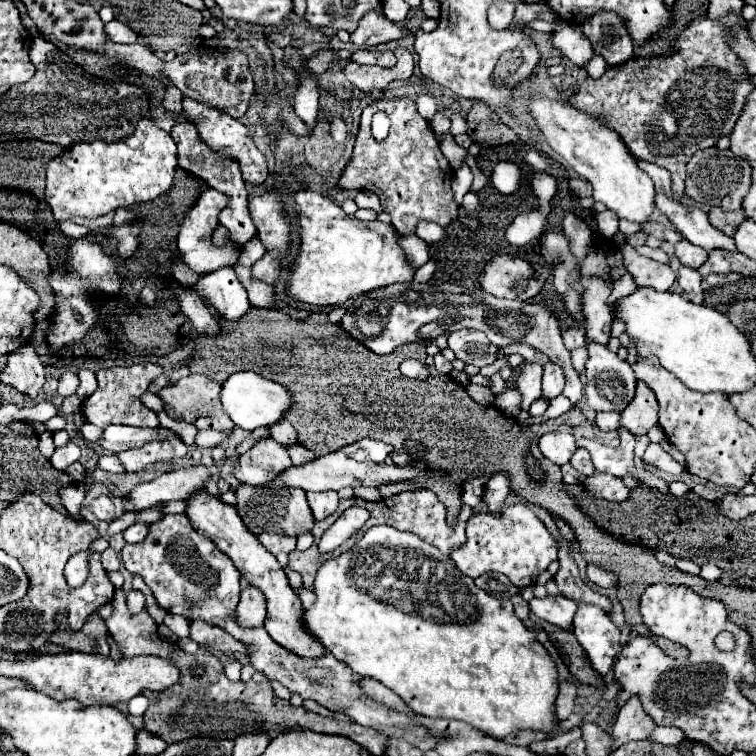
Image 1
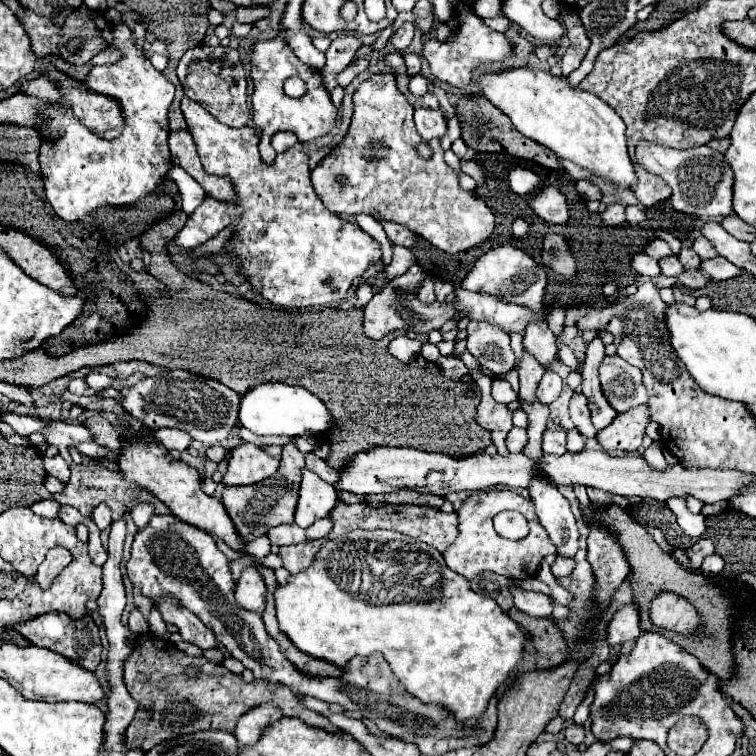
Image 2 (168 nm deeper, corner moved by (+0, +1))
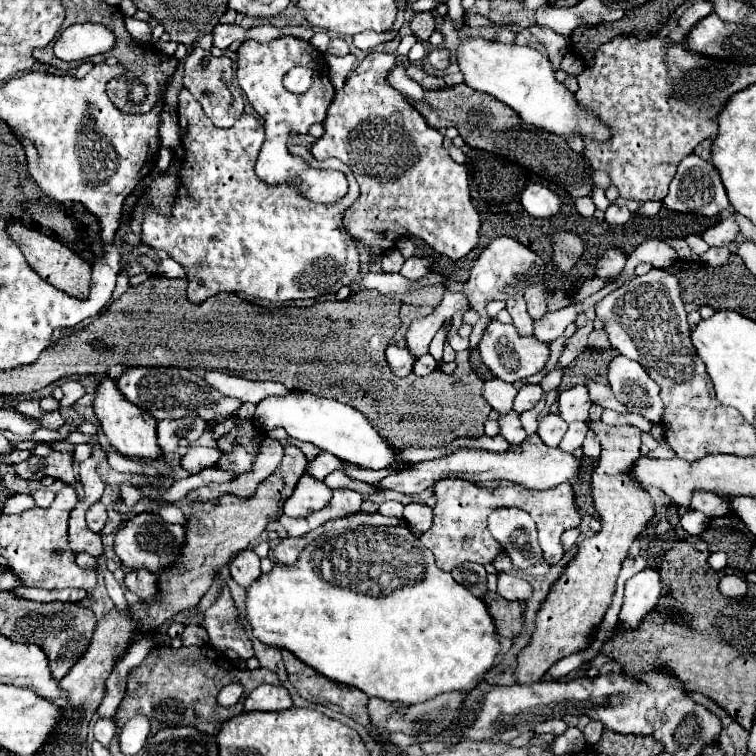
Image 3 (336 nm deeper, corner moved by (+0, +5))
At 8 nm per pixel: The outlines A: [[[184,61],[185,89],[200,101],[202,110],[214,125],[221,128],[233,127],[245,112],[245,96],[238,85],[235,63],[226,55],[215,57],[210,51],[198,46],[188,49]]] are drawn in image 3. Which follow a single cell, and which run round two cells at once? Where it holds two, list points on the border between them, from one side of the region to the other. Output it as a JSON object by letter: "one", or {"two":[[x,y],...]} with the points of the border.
{"A":"one"}

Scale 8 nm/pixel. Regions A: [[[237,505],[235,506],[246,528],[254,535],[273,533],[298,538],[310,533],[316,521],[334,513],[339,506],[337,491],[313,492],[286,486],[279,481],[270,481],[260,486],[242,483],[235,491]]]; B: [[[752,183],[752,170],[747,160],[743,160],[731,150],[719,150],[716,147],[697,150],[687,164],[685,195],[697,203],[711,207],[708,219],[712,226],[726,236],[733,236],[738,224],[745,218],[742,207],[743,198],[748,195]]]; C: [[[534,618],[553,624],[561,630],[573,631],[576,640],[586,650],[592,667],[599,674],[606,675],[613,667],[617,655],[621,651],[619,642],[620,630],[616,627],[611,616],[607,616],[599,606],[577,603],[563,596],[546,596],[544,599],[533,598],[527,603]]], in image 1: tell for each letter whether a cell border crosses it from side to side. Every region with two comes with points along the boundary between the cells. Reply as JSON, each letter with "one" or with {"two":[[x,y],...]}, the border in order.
{"A":{"two":[[306,492],[305,495],[310,512],[316,520]]},"B":{"two":[[711,207],[719,205],[727,210],[742,209]]},"C":{"two":[[578,603],[577,610],[573,615],[573,630]]}}

